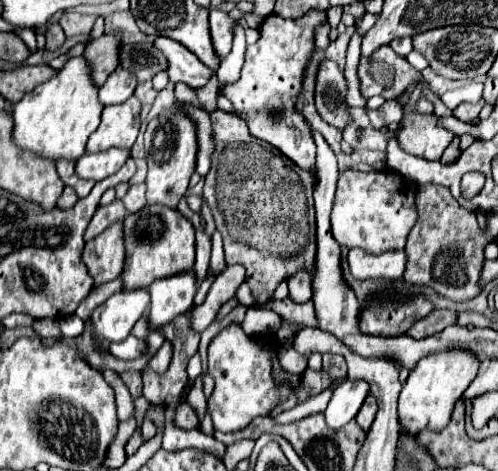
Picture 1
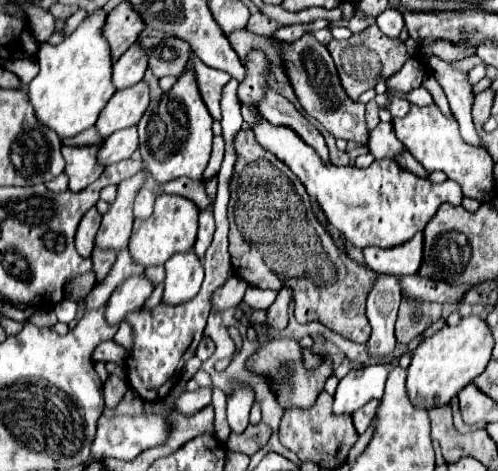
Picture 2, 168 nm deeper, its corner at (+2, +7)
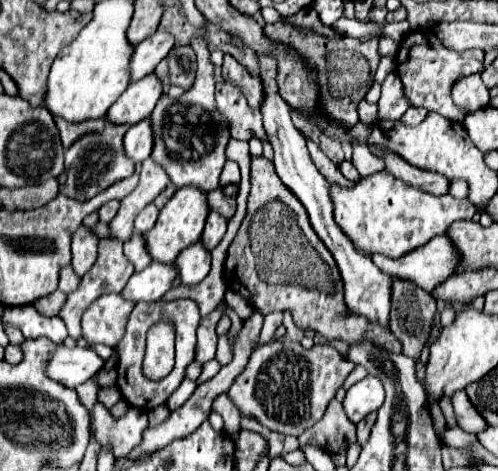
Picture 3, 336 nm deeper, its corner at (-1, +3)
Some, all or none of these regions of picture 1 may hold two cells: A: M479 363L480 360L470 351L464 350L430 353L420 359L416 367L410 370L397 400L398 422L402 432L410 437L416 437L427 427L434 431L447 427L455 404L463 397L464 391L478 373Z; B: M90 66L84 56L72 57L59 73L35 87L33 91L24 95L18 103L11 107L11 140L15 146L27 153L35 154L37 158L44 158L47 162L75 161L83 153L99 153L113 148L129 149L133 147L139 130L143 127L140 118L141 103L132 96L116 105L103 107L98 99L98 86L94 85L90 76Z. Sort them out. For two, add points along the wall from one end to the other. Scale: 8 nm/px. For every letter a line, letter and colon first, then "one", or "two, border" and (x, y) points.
A: one
B: two, border (104, 107), (100, 113), (99, 124), (87, 138), (85, 151)

